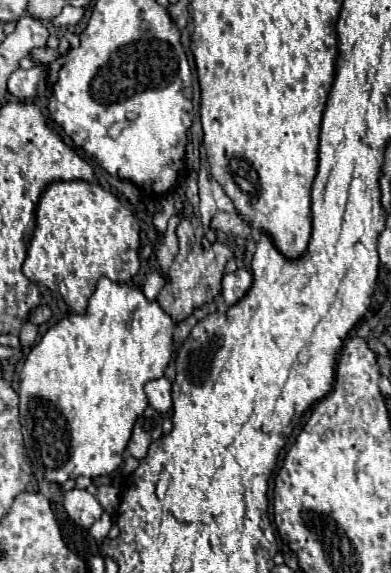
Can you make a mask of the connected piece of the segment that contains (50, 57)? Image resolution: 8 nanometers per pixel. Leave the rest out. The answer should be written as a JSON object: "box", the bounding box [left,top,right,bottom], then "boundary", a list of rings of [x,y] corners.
{"box":[29,47,59,65],"boundary":[[[37,47],[37,49],[33,49],[33,51],[29,53],[29,59],[37,61],[37,63],[41,63],[41,65],[49,65],[49,63],[53,63],[57,57],[59,57],[59,51],[57,51],[57,49],[49,49],[49,47]]]}

